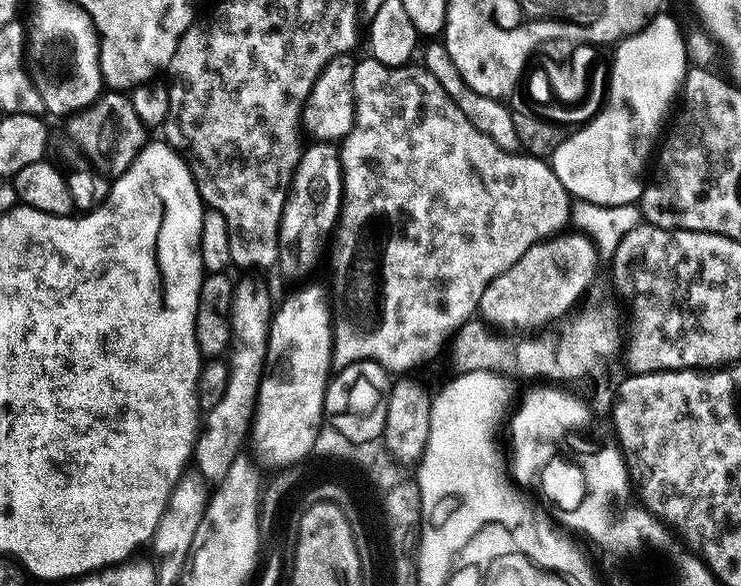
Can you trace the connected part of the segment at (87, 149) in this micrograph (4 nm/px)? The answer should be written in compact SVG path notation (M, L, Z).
M108 90L88 109L67 117L68 136L88 156L93 156L105 177L115 178L132 164L146 143L144 123L134 114L131 99L123 91Z

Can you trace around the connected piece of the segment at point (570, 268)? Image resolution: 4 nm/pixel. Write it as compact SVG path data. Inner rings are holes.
M568 230L540 240L530 246L530 250L526 250L526 254L522 254L522 258L510 266L510 270L502 270L502 274L498 274L498 278L486 286L480 299L479 315L500 330L543 329L567 316L581 303L596 276L596 260L598 253L595 244L591 237L579 230Z

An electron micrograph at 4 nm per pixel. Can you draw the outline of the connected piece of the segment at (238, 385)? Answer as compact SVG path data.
M237 279L234 284L234 291L232 294L232 347L230 349L230 357L232 356L232 360L229 359L227 361L228 369L230 370L230 382L227 383L226 386L226 394L222 396L221 401L218 402L218 406L214 406L213 408L207 409L206 412L206 423L201 427L200 434L196 438L196 451L194 453L194 468L196 464L195 471L199 473L201 477L205 481L211 482L219 482L220 480L226 478L226 474L230 470L230 465L234 463L234 458L238 458L244 451L244 439L248 440L250 436L251 428L254 424L254 413L257 411L257 397L261 394L261 381L264 379L266 375L266 361L268 358L268 328L272 324L272 314L274 311L274 300L271 300L268 297L268 292L263 288L260 284L255 284L252 280L239 280Z

